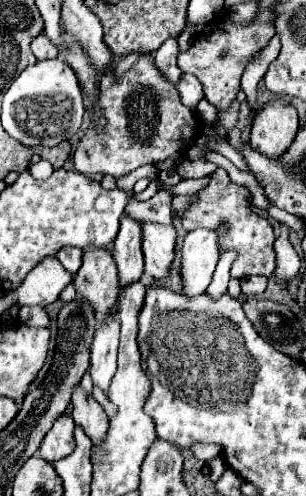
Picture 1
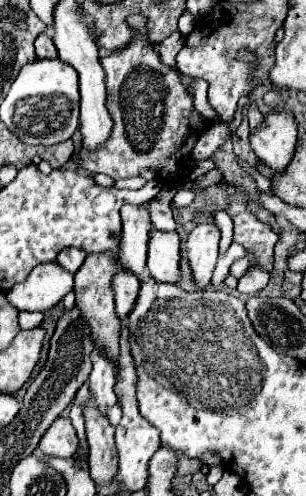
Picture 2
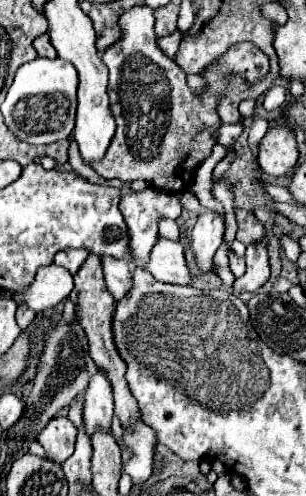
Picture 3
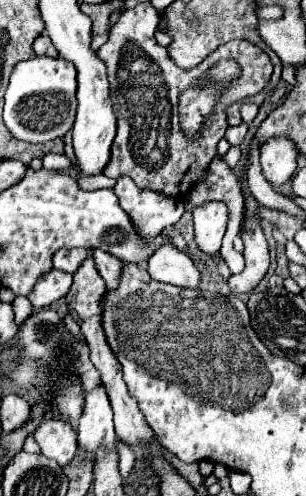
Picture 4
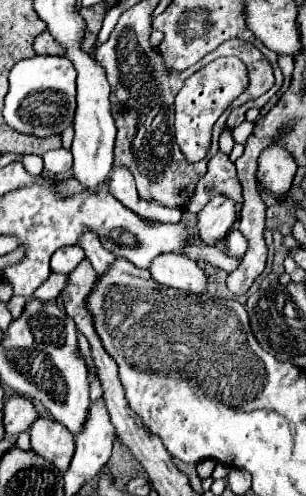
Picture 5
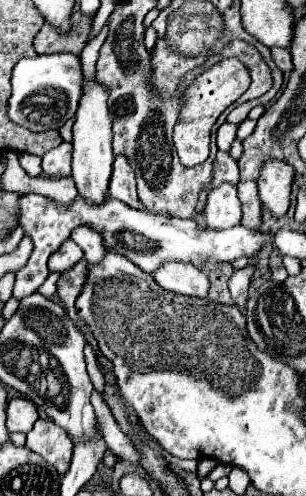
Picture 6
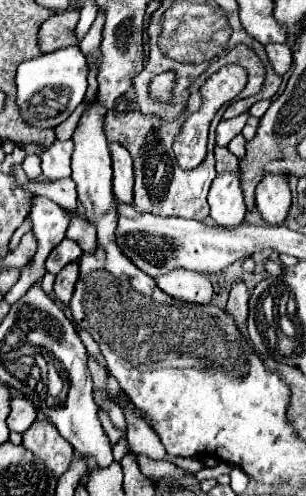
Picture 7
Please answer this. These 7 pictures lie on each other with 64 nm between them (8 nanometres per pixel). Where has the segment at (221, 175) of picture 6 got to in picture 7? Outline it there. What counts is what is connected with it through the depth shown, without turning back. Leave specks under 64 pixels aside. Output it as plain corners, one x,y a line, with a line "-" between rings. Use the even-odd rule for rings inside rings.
216,146
214,148
214,156
216,156
216,170
218,172
224,172
224,170
234,172
238,158
226,146

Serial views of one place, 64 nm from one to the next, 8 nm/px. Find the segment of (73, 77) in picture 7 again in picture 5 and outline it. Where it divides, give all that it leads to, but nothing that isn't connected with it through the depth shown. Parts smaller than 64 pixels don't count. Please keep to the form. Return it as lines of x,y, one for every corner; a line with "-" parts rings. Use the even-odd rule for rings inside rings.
34,56
20,60
10,72
10,90
6,94
4,120
10,128
34,134
50,136
62,134
72,124
76,110
76,68
66,56

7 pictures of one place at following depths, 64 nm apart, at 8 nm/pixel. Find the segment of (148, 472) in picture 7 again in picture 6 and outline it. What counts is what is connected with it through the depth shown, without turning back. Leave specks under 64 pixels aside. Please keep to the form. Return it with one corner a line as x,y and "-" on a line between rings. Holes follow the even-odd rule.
98,392
92,394
92,406
96,410
96,418
102,429
103,438
108,444
108,448
120,456
122,460
132,462
135,467
141,466
140,452
136,452
136,448
132,448
130,440
126,438
126,434
122,432
120,426
116,426
116,418
112,416
112,412
108,410
108,406
102,402
102,396

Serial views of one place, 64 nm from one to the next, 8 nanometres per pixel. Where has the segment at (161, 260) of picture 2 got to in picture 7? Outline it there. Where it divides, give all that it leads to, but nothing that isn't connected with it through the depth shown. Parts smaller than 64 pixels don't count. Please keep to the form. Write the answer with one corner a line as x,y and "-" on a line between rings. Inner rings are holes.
174,270
156,280
156,284
172,298
194,304
210,304
212,302
212,284
206,274
190,272
190,270

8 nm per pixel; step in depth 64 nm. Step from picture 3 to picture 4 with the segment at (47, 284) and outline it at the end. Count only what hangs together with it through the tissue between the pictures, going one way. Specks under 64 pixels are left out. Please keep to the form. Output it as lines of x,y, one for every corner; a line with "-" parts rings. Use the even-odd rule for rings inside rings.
50,270
48,274
44,274
38,280
38,284
30,292
28,300
32,302
34,308
44,308
44,306
50,306
52,302
60,300
62,296
66,296
70,286
72,286
72,274
60,272
60,270

